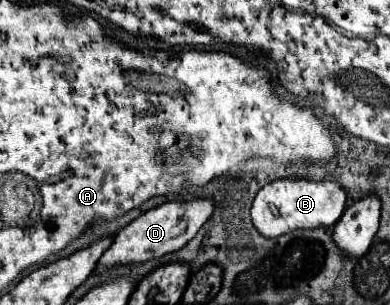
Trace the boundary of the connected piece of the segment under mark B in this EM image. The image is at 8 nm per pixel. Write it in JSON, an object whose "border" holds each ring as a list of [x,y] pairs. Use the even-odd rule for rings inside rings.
{"border":[[[276,179],[262,187],[252,205],[252,223],[264,237],[278,237],[294,229],[330,227],[346,209],[346,191],[336,181],[314,181],[314,179]]]}

